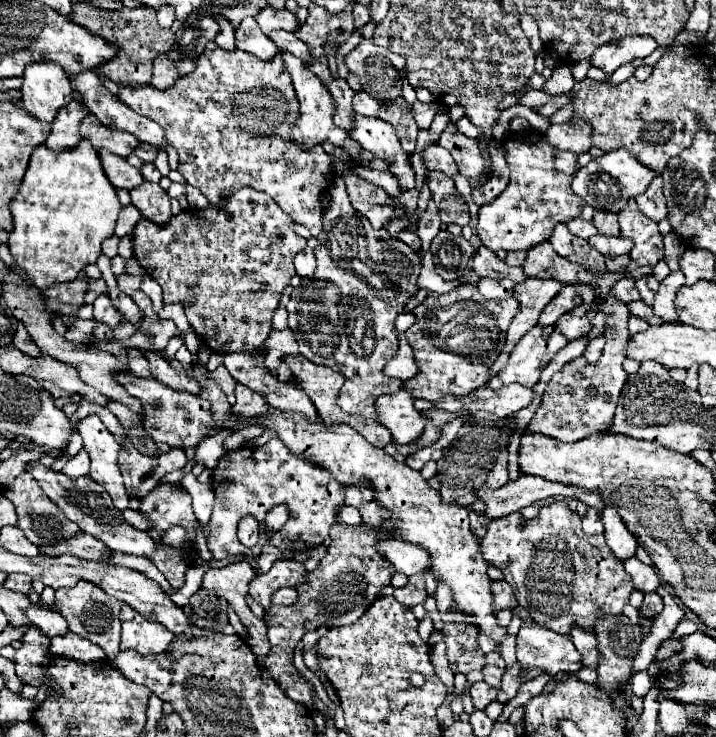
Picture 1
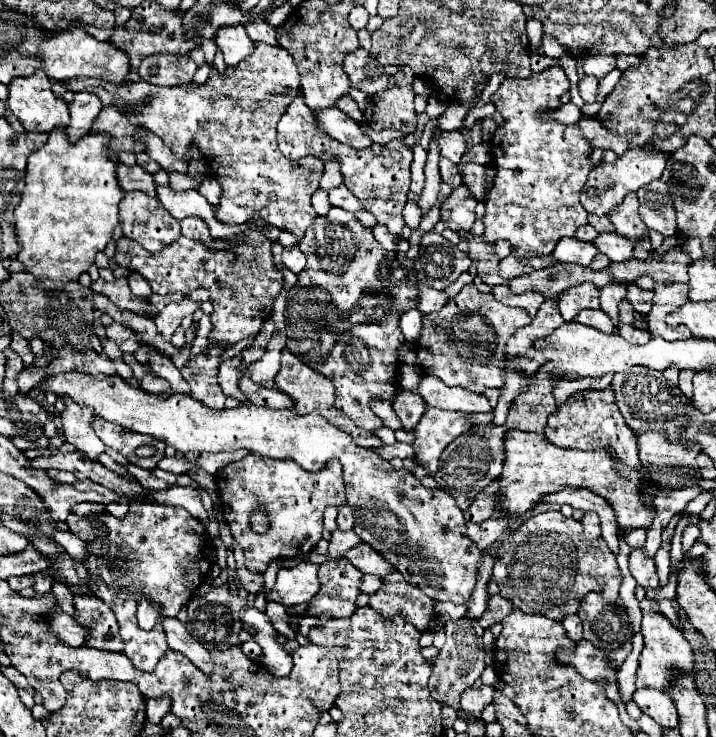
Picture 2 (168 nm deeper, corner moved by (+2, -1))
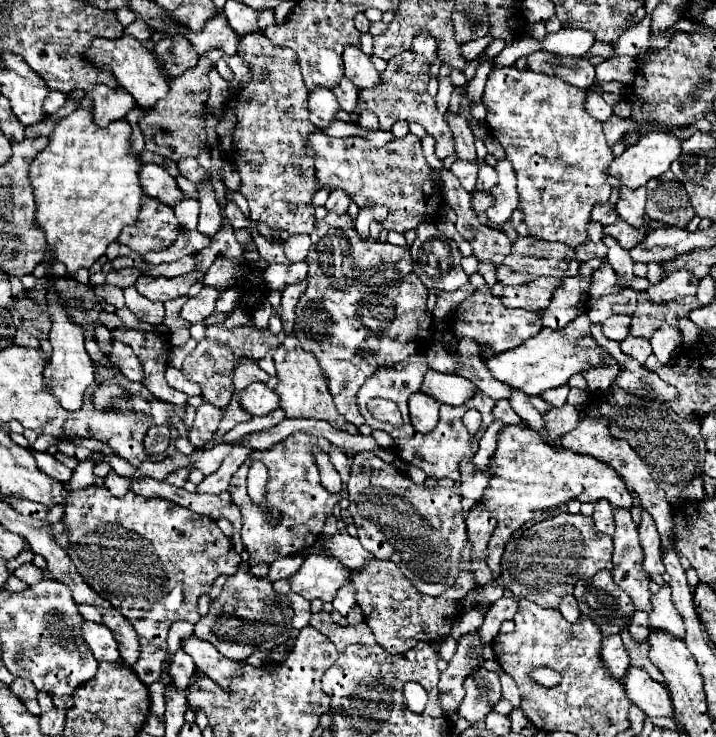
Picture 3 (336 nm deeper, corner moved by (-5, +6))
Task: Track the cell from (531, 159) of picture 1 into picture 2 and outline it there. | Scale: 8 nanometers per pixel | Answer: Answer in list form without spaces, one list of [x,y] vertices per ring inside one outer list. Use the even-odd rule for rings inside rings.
[[[553,66],[539,74],[531,74],[525,80],[503,80],[499,90],[491,96],[497,112],[503,116],[503,124],[489,140],[497,178],[493,190],[485,202],[485,240],[509,240],[517,256],[549,256],[555,244],[565,236],[575,236],[577,228],[587,224],[587,212],[579,202],[579,192],[583,190],[589,172],[595,168],[591,162],[591,144],[585,140],[579,126],[565,126],[555,120],[543,120],[543,112],[557,110],[561,106],[561,96],[569,90],[569,80],[563,68]]]

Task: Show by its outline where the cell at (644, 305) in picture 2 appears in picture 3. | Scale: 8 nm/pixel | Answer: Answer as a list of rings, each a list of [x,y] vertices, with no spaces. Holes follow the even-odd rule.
[[[680,269],[662,279],[658,285],[650,285],[650,289],[646,289],[644,293],[652,303],[668,303],[684,295],[696,295],[696,287],[698,287],[698,277],[694,277],[686,269]]]

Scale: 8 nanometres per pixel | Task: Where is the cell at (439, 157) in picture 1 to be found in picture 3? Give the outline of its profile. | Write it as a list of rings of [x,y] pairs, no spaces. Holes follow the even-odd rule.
[[[456,159],[450,167],[450,171],[460,179],[462,187],[466,191],[474,191],[476,187],[476,179],[478,179],[478,163],[470,163],[470,161],[462,161],[462,159]]]

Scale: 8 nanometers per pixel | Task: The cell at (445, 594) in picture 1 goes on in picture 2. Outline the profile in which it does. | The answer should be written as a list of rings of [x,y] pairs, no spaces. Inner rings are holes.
[[[449,620],[447,622],[447,642],[445,646],[441,648],[435,664],[433,664],[433,674],[429,678],[429,690],[431,690],[431,696],[445,704],[445,706],[451,706],[451,708],[459,708],[459,700],[461,700],[461,694],[473,686],[473,682],[481,676],[481,672],[485,670],[485,650],[483,650],[483,644],[481,644],[481,634],[483,630],[479,626],[473,626],[471,620],[459,620],[459,622],[453,622]],[[457,630],[467,630],[469,634],[457,634]],[[475,632],[475,634],[473,634]]]

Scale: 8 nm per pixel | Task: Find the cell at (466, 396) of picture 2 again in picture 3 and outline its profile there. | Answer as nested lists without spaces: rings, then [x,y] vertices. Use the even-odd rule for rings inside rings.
[[[430,369],[424,375],[420,391],[434,397],[440,403],[464,405],[468,401],[468,397],[474,397],[478,387],[466,377],[452,375],[452,373],[440,373],[440,371]]]

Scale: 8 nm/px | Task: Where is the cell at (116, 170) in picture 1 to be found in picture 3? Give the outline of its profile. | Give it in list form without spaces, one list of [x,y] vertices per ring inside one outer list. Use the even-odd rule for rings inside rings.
[[[144,163],[140,169],[140,185],[148,197],[154,197],[170,207],[184,197],[176,185],[176,179],[162,165]]]

